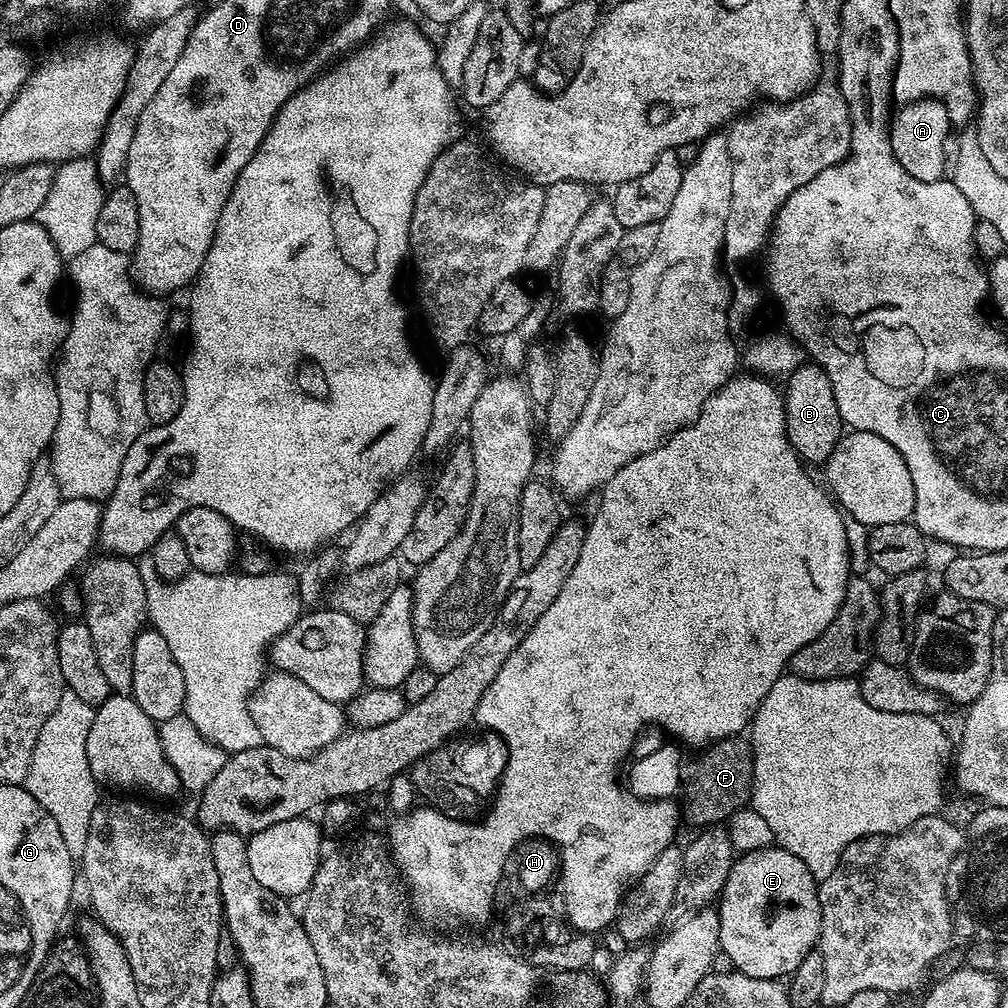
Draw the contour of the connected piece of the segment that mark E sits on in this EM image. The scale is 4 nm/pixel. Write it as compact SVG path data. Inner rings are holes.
M773 846L743 853L733 859L726 886L720 891L720 950L733 969L759 980L791 977L802 966L802 958L817 947L820 938L820 890L818 881L806 870L802 858L794 858L785 848Z

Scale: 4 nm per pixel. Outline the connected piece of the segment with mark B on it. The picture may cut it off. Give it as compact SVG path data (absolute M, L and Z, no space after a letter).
M805 362L787 377L788 389L783 389L784 413L788 440L801 461L809 465L823 465L830 458L834 446L842 435L842 421L838 414L838 402L834 402L834 390L830 378L815 362Z

